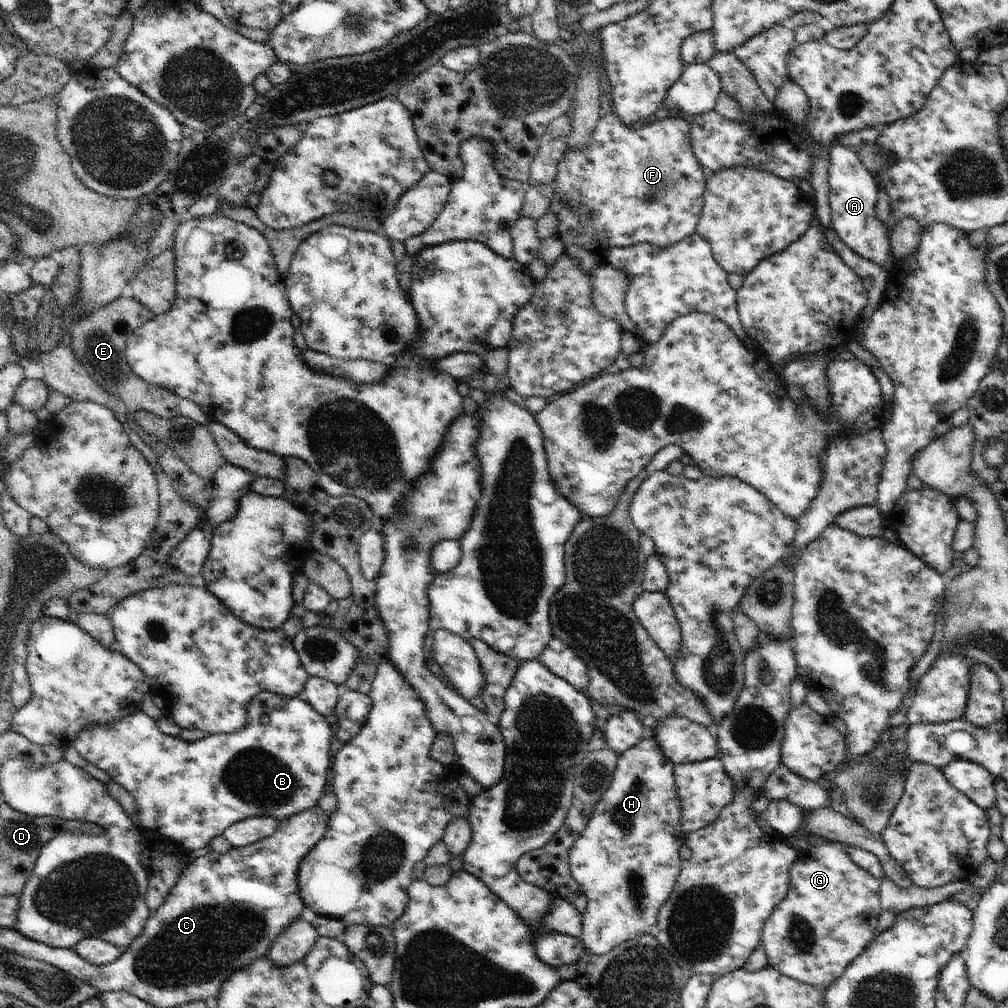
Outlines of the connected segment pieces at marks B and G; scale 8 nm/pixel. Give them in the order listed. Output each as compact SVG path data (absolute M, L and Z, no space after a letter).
M260 692L248 704L248 722L246 722L246 726L240 732L234 732L234 734L209 734L196 742L187 742L181 737L169 736L160 731L160 728L156 725L156 721L141 710L140 712L126 716L126 718L120 718L119 721L114 720L112 724L106 724L106 726L100 726L100 724L88 726L86 730L82 730L76 736L72 746L74 746L84 760L92 762L98 768L102 768L102 770L108 772L114 782L120 784L124 790L128 790L128 794L138 804L138 812L136 812L138 827L141 826L148 828L148 830L156 830L159 835L170 838L175 845L191 853L194 850L198 850L198 848L204 848L212 838L222 835L229 826L240 822L240 820L244 820L244 818L252 816L274 816L276 820L283 821L286 818L290 818L290 816L294 816L294 814L310 810L329 790L326 784L326 774L332 763L332 748L335 748L335 744L330 738L332 738L332 728L330 728L325 716L318 714L313 706L300 700L300 697L286 698L286 696L278 696L278 694L270 694L270 692Z
M823 841L814 848L807 847L800 851L794 860L790 868L788 892L764 923L759 942L768 966L776 968L780 974L828 988L874 940L881 911L881 880L852 862L846 848L846 844L838 841Z

